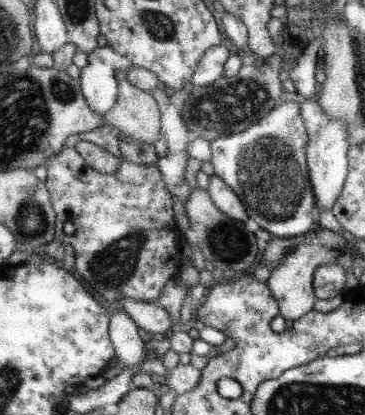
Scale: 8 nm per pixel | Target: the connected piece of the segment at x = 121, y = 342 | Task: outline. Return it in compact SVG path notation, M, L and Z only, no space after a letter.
M123 308L110 315L108 332L115 348L115 361L125 364L123 370L138 366L146 353L146 343L139 336L135 320Z

